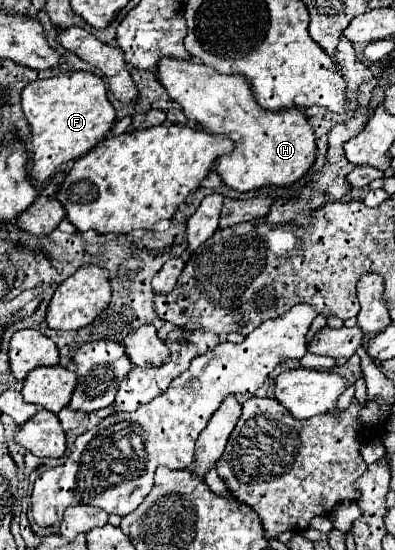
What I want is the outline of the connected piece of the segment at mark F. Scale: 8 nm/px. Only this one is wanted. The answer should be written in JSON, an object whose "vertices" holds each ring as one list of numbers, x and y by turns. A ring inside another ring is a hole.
{"vertices":[[64,72,54,78,44,78,28,84,22,90,22,110,32,130,32,180,46,182,50,174,68,160,78,160,114,126,116,114,108,102,106,88,100,76,92,72]]}

